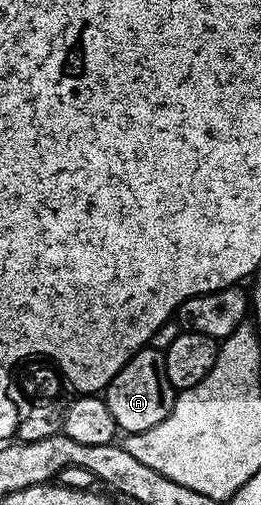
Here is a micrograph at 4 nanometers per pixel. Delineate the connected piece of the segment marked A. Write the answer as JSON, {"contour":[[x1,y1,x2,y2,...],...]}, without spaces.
{"contour":[[145,346,135,352,118,370,118,374,109,382,102,393,106,406,110,406,110,414,114,414,114,422,121,433,145,432,150,426,158,426,176,401,177,389,173,388,170,378,166,378,166,362,164,353,154,347]]}

